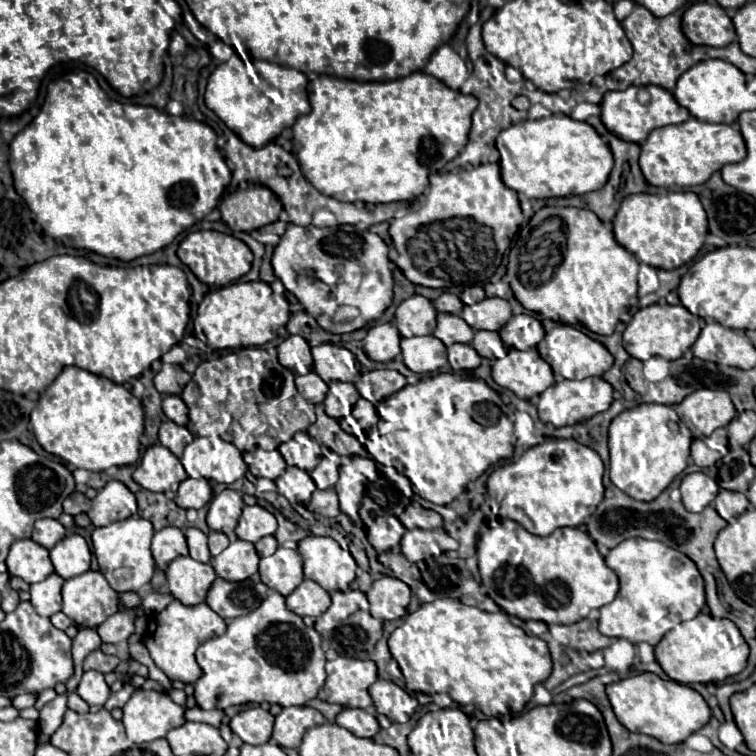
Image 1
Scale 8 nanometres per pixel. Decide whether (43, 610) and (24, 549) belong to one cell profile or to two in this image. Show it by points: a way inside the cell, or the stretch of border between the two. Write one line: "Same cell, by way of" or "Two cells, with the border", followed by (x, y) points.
Two cells, with the border (31, 585), (35, 584), (36, 582), (42, 582), (42, 580), (48, 578), (50, 574), (55, 573)

